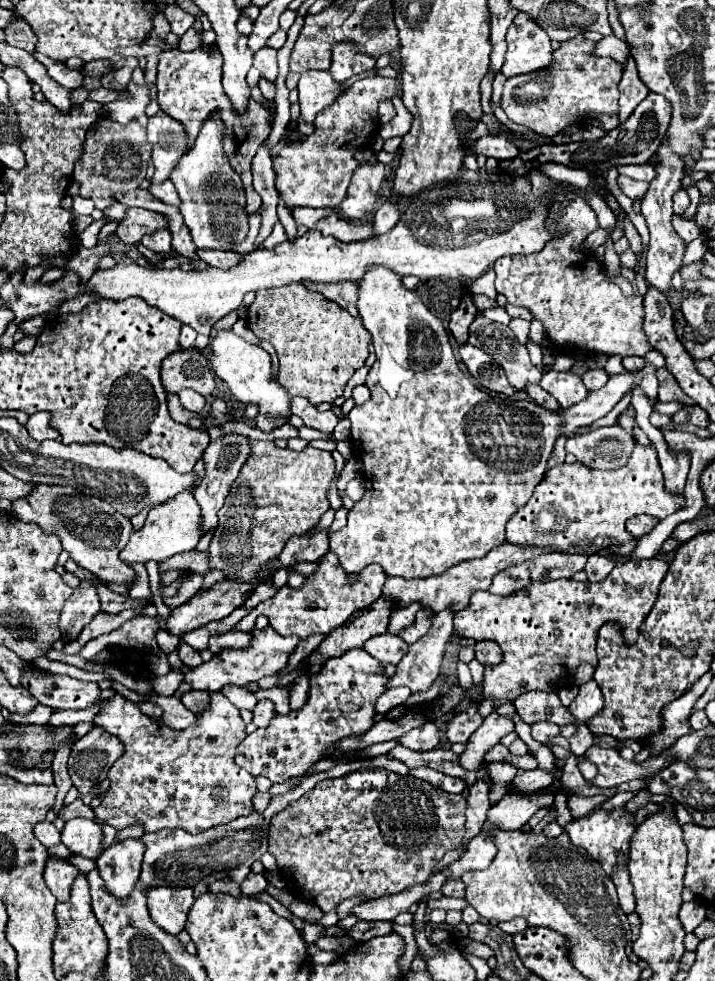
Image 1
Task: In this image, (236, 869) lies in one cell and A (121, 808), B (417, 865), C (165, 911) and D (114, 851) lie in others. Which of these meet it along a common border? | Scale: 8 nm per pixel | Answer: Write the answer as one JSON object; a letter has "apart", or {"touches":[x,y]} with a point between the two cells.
{"A":{"touches":[203,829]},"B":{"touches":[268,836]},"C":{"touches":[171,886]},"D":{"touches":[142,858]}}

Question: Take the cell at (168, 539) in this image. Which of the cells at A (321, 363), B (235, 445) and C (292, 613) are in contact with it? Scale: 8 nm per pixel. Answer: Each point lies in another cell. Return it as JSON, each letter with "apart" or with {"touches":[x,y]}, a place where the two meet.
{"A":"apart","B":{"touches":[200,511]},"C":"apart"}

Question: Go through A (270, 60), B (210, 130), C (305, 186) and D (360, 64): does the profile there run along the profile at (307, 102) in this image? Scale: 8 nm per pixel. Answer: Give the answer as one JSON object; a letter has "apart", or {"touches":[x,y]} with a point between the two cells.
{"A":"apart","B":"apart","C":{"touches":[328,106]},"D":{"touches":[332,77]}}

